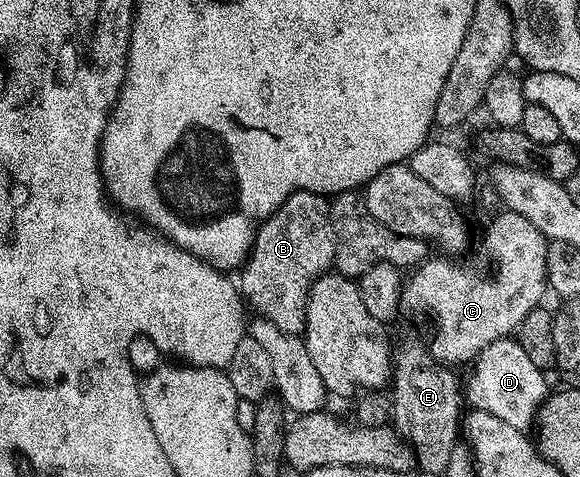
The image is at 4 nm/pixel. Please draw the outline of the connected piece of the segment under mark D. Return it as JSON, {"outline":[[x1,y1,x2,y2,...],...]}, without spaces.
{"outline":[[518,339,498,340,485,350,481,350,473,361,475,369,471,372,467,384,465,380,465,400,472,409,480,408,493,418,501,418,501,422,509,422,509,426,517,426,517,430,527,432,536,423,537,409,541,407,549,395,545,372,532,361,519,345]]}

